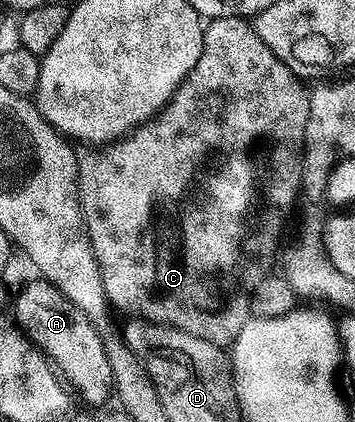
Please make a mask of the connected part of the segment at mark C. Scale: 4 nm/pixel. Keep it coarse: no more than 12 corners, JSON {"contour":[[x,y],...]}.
{"contour":[[244,17],[81,153],[110,306],[232,346],[302,192]]}

